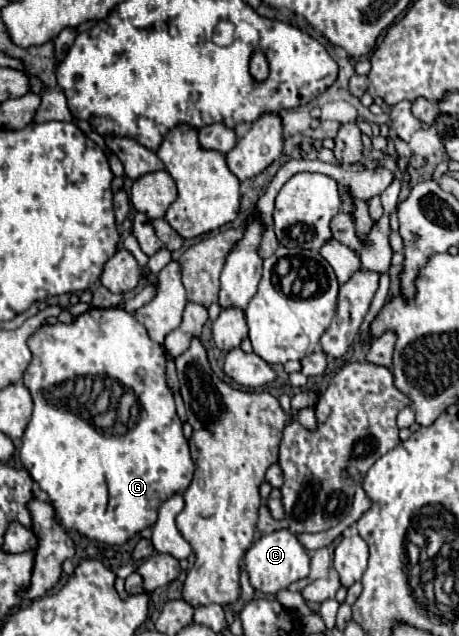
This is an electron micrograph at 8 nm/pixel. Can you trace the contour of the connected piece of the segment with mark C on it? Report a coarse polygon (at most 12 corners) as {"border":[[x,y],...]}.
{"border":[[289,530],[261,536],[245,554],[255,590],[275,596],[309,574]]}

